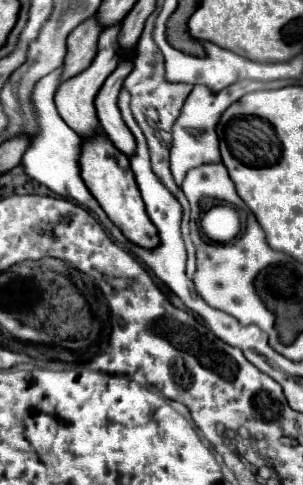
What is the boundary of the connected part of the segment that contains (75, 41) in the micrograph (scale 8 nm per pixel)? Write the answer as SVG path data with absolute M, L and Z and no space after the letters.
M96 16L86 18L80 26L74 28L74 32L68 36L68 54L64 60L62 80L76 76L84 68L88 68L88 64L96 56L96 44L102 30L104 26L98 22Z

